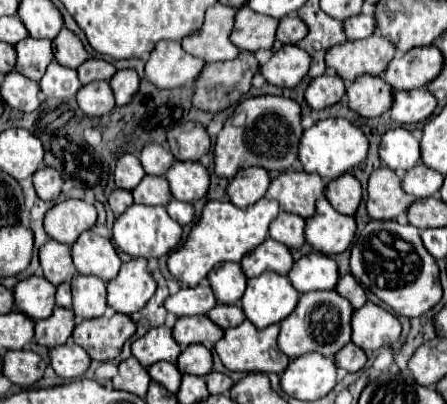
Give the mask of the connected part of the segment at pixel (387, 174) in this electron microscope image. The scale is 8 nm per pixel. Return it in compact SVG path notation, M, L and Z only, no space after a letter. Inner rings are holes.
M379 167L371 173L367 185L367 211L373 219L397 219L413 201L415 197L403 193L403 181L395 171Z

